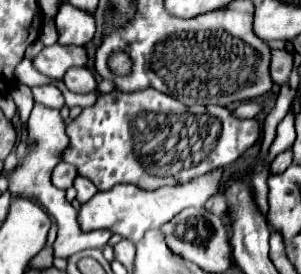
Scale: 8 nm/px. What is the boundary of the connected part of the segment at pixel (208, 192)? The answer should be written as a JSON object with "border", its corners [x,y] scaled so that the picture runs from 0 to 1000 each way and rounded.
{"border":[[[711,617],[704,631],[678,646],[651,646],[638,661],[618,661],[611,675],[571,675],[571,682],[532,682],[512,697],[465,690],[452,675],[385,675],[365,697],[319,704],[299,734],[286,734],[266,755],[266,828],[279,843],[306,836],[359,836],[372,850],[405,858],[425,880],[465,880],[485,843],[532,836],[545,814],[558,814],[578,785],[591,785],[618,755],[678,755],[678,741],[718,712],[738,690],[744,661],[744,617]]]}

